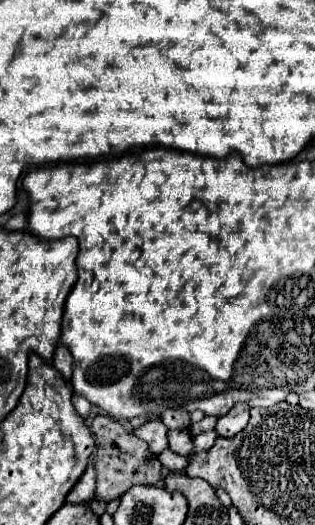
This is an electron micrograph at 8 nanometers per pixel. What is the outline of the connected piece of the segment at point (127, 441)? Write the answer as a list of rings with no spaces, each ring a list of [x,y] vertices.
[[[97,415],[91,423],[91,431],[97,441],[97,453],[95,453],[95,461],[93,461],[93,465],[97,469],[95,499],[99,499],[99,501],[117,499],[133,485],[159,485],[161,463],[159,463],[157,455],[153,455],[149,451],[145,441],[141,441],[133,433],[127,433],[123,429],[123,425],[109,415]]]

